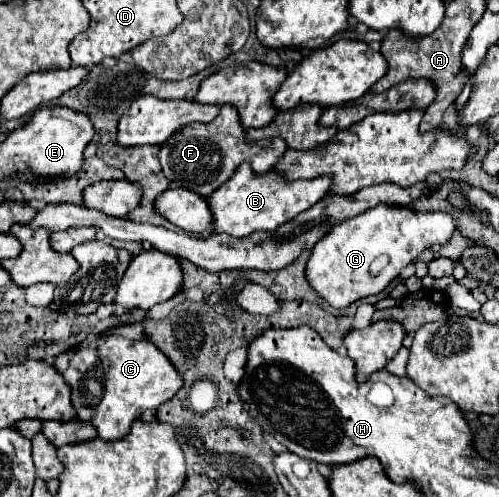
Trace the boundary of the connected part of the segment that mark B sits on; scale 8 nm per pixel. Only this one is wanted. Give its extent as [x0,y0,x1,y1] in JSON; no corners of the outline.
[207,166,327,238]

